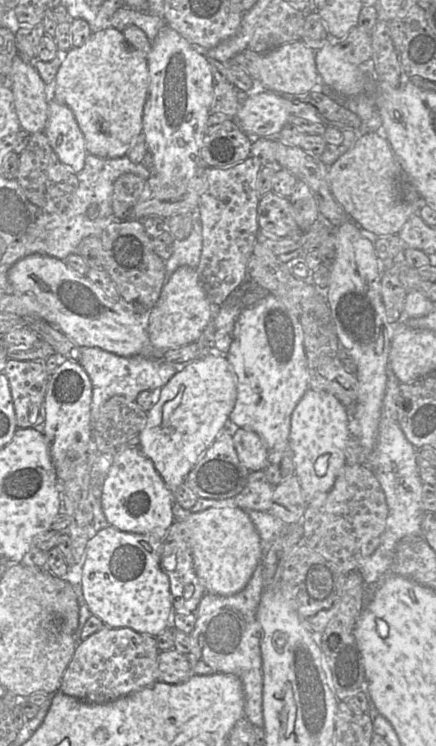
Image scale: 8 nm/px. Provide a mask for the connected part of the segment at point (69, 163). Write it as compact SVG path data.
M55 99L49 102L44 133L60 162L74 173L79 173L88 152L84 135L67 105Z

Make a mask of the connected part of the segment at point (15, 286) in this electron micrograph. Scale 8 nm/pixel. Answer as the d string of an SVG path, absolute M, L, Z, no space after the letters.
M31 254L15 262L7 272L12 290L17 295L30 296L40 305L39 318L58 328L77 346L98 347L119 356L150 356L163 359L164 352L158 352L151 344L147 332L147 314L133 306L125 306L122 300L109 300L103 291L86 276L78 274L70 268L65 260L43 254Z

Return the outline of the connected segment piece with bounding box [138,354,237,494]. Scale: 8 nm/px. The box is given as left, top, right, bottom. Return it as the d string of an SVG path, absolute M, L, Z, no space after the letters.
M207 354L177 372L161 389L159 401L147 411L147 421L139 433L139 448L154 464L155 469L172 492L185 482L186 476L205 451L226 427L234 408L237 385L226 355Z

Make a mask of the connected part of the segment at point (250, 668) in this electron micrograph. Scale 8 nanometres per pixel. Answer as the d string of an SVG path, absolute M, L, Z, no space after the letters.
M261 561L240 592L230 596L206 592L195 611L195 626L189 634L191 649L187 654L193 674L225 673L237 676L243 686L244 716L254 726L263 728L263 673L260 648L262 630L256 612L265 588Z

